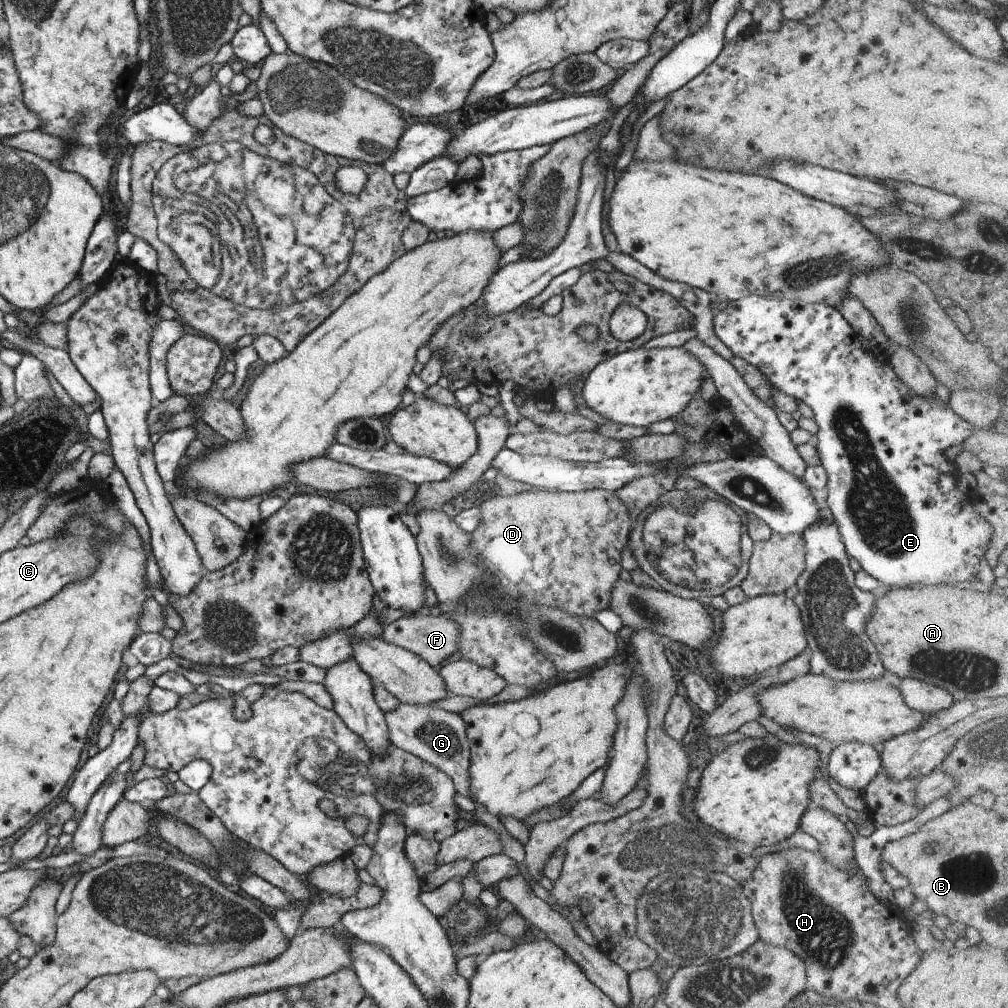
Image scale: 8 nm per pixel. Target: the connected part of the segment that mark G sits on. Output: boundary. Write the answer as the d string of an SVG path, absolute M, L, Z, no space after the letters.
M399 703L392 712L383 713L391 744L406 752L412 752L414 756L438 767L451 778L458 793L474 800L470 794L471 750L466 724L459 713L448 712L430 705L414 706L408 703Z

